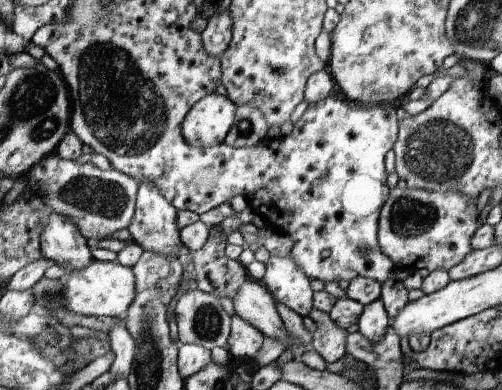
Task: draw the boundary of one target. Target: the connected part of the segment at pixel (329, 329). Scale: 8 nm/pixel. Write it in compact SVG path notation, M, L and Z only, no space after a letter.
M318 309L311 311L310 318L316 323L316 330L311 335L312 349L316 350L326 363L344 358L347 355L347 331L335 324L329 313Z

